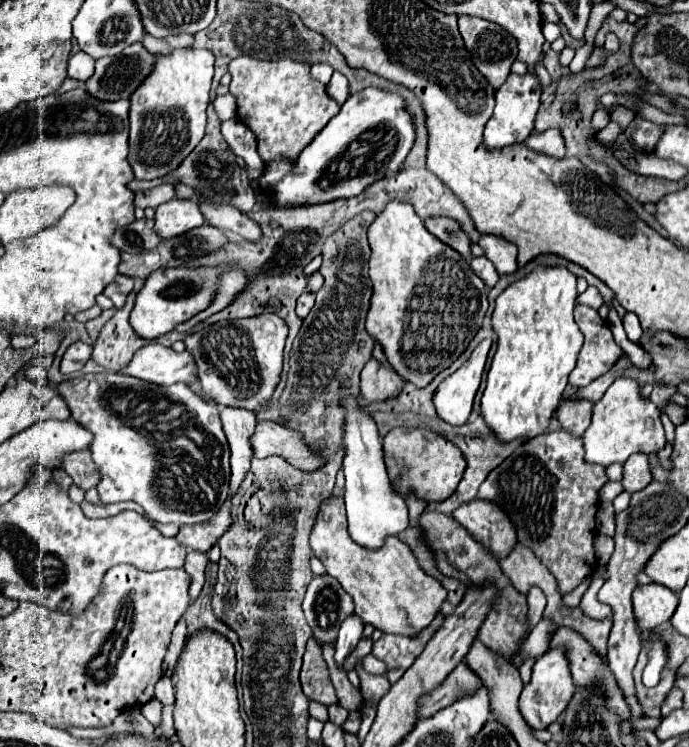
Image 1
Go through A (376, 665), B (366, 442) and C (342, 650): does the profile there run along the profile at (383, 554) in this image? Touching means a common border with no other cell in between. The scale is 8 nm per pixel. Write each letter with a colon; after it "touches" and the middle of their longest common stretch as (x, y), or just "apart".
A: apart
B: touches (353, 539)
C: touches (358, 618)

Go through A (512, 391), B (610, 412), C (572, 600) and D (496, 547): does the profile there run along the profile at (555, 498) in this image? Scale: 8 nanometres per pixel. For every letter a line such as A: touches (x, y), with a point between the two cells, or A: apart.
A: touches (534, 438)
B: touches (584, 456)
C: touches (577, 585)
D: touches (504, 511)

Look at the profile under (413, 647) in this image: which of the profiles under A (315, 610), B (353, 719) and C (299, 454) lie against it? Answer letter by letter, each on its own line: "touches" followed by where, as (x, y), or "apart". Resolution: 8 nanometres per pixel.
A: apart
B: apart
C: apart

